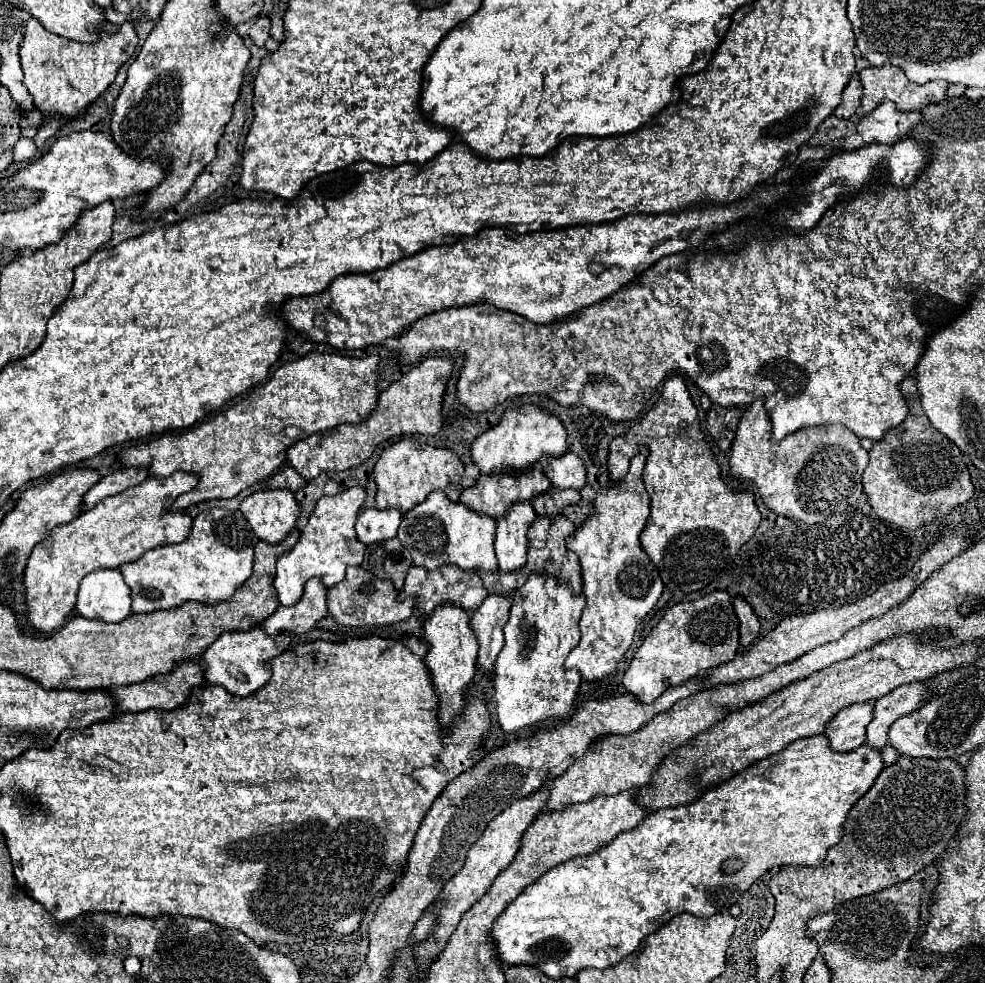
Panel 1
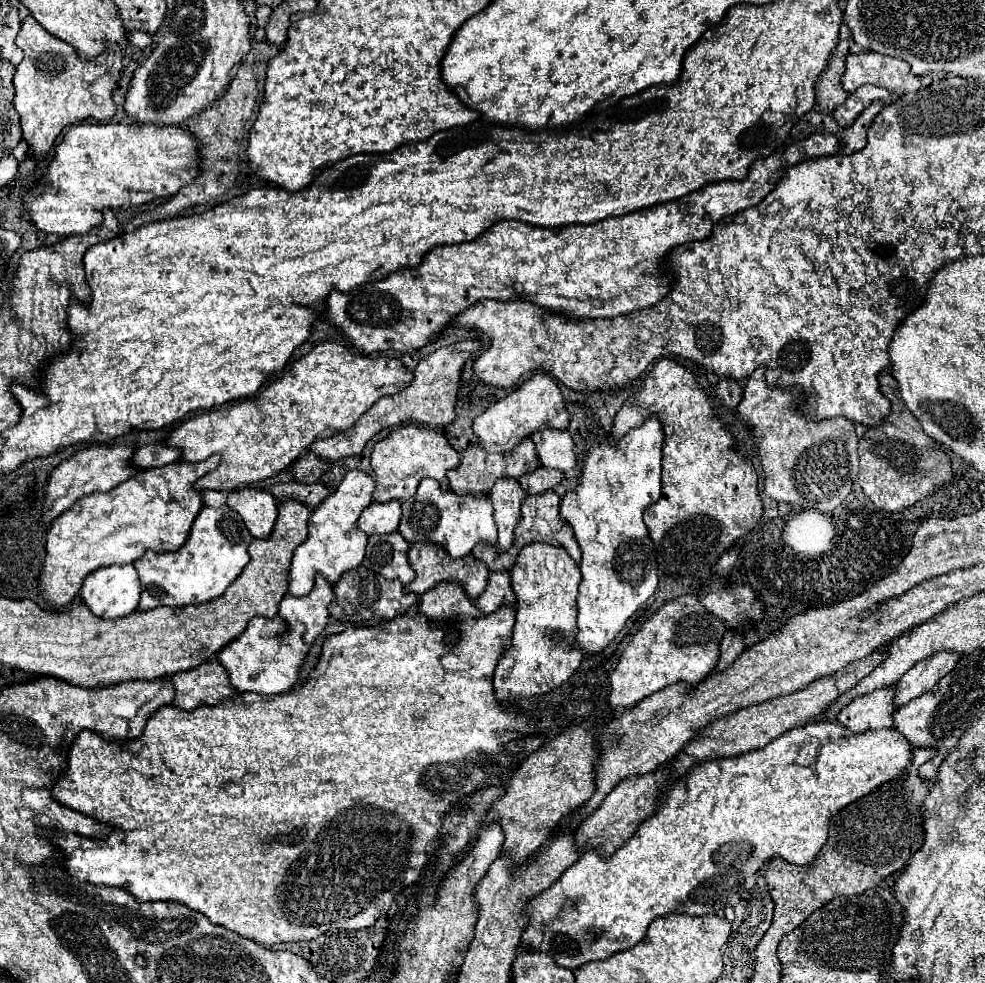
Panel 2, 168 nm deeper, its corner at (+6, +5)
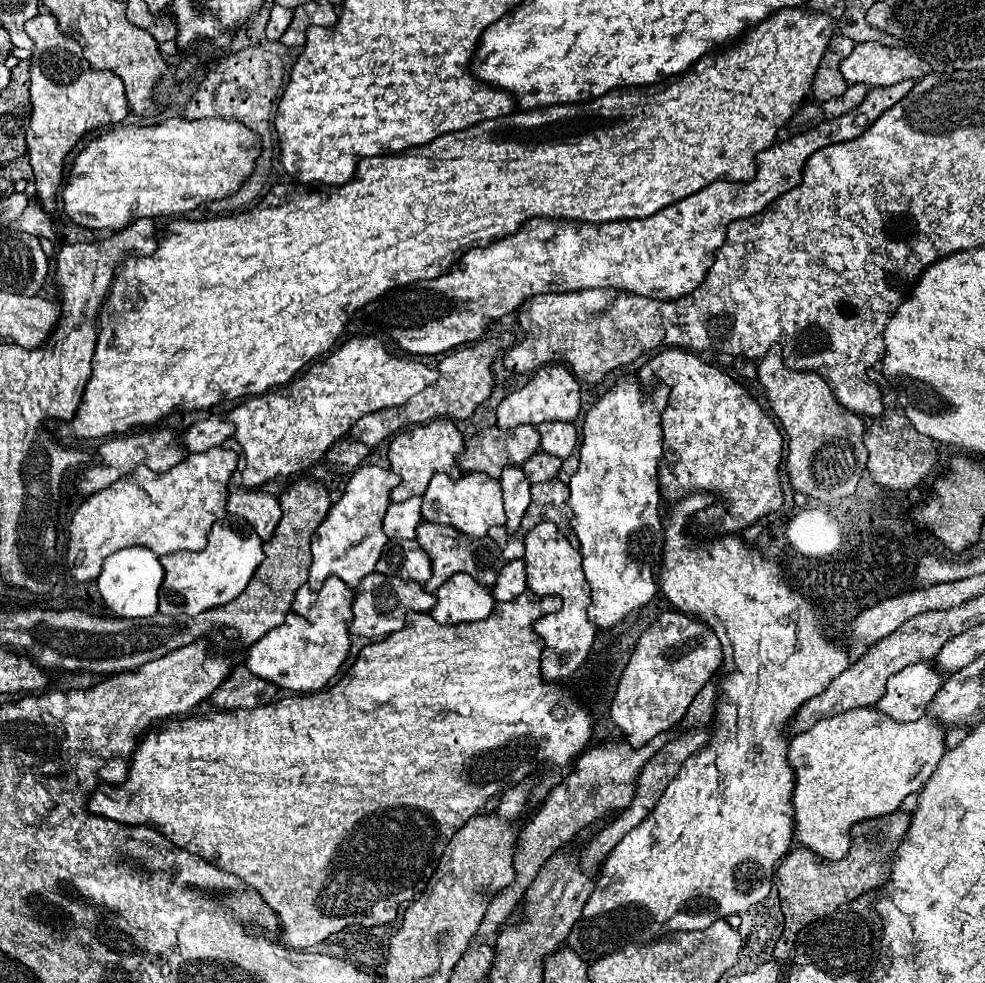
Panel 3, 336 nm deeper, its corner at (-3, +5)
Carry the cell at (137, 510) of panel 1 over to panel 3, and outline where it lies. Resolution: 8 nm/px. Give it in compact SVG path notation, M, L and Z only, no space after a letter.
M210 447L204 453L188 455L166 473L154 473L142 465L104 491L90 495L70 523L68 569L74 581L96 579L108 555L132 545L146 545L160 555L182 549L202 551L214 521L226 517L228 481L236 463L238 453Z

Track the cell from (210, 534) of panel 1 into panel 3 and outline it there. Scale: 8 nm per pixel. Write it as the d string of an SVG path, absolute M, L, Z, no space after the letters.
M228 515L224 521L216 521L210 535L208 535L208 545L204 551L192 553L192 551L180 551L180 553L172 553L172 555L162 555L160 563L164 565L166 577L164 583L160 587L160 613L164 615L180 615L186 613L190 617L204 613L212 607L220 607L230 603L232 599L236 599L248 585L248 581L252 579L254 571L258 569L258 565L264 561L264 551L262 551L262 539L256 535L256 531L248 525L246 519L236 517L236 515Z

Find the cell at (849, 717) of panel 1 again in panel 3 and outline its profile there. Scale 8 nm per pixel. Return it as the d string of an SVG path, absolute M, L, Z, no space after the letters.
M934 659L918 661L908 667L904 667L900 673L892 675L886 685L886 695L876 703L878 709L882 709L886 715L890 715L894 721L916 721L926 713L928 703L936 697L938 689L944 687L944 683L950 679L950 673L940 673L934 667Z

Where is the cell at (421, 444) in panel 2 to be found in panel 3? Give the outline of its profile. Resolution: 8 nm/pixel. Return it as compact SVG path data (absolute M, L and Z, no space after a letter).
M448 417L434 419L428 425L420 425L412 431L396 435L396 439L390 445L388 457L390 457L390 463L392 463L392 471L402 477L402 483L400 483L400 487L392 489L390 499L394 503L400 503L400 501L406 501L414 495L424 495L430 479L436 473L446 473L452 479L458 479L462 473L458 469L456 455L460 455L462 451L464 451L462 433L456 429L452 419L448 419Z

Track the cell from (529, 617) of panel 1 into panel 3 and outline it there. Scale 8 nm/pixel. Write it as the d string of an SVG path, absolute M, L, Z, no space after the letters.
M542 521L542 525L536 525L534 529L530 529L526 533L526 571L528 571L528 587L536 593L536 595L560 595L564 605L558 613L554 615L544 615L534 623L536 633L546 641L546 649L542 651L542 675L546 681L562 681L568 679L588 657L588 651L592 647L594 641L594 633L596 633L596 625L592 625L588 621L586 609L590 605L590 585L586 583L584 571L582 571L582 557L580 553L570 545L570 541L556 529L556 525L552 521Z

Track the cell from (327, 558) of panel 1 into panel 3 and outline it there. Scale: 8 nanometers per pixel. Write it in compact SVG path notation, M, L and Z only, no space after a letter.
M360 467L352 475L346 493L330 507L326 519L312 535L312 567L308 585L314 591L320 591L324 579L330 575L338 575L350 589L356 589L366 575L374 573L382 547L388 543L388 537L382 531L382 519L390 503L390 491L396 485L400 485L400 475L382 467Z

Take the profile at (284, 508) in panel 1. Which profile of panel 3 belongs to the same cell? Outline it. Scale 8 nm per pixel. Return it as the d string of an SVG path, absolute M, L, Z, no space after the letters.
M236 491L228 497L228 513L244 517L262 541L268 541L280 521L278 499L264 491Z

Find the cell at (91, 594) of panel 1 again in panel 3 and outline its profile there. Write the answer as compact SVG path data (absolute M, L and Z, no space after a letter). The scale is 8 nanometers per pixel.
M134 545L116 551L104 561L102 573L98 577L98 589L106 605L118 617L140 619L150 617L158 611L158 589L162 581L164 581L164 567L160 565L158 555L152 549L146 549L144 545Z

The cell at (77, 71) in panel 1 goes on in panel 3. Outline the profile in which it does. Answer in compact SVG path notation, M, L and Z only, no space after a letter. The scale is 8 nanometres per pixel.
M52 13L36 15L24 25L24 31L36 43L30 67L30 99L34 113L26 131L26 145L36 177L36 197L42 205L42 211L54 215L56 193L62 183L64 157L88 131L124 121L130 109L126 103L122 79L114 73L92 71L82 55L80 45L58 29Z

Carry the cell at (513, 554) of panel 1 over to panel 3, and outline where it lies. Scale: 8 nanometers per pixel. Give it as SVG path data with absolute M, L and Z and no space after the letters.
M504 467L500 481L504 489L504 509L508 517L506 531L516 533L530 505L530 481L524 477L520 467Z

